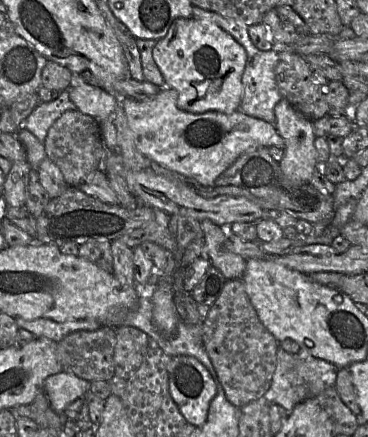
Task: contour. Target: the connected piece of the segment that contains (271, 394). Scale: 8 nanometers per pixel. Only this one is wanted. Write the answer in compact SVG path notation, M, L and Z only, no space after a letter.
M277 351L277 365L270 388L264 399L292 412L295 404L295 388L321 379L327 387L335 386L340 368L328 361L313 357L307 352L290 354Z

